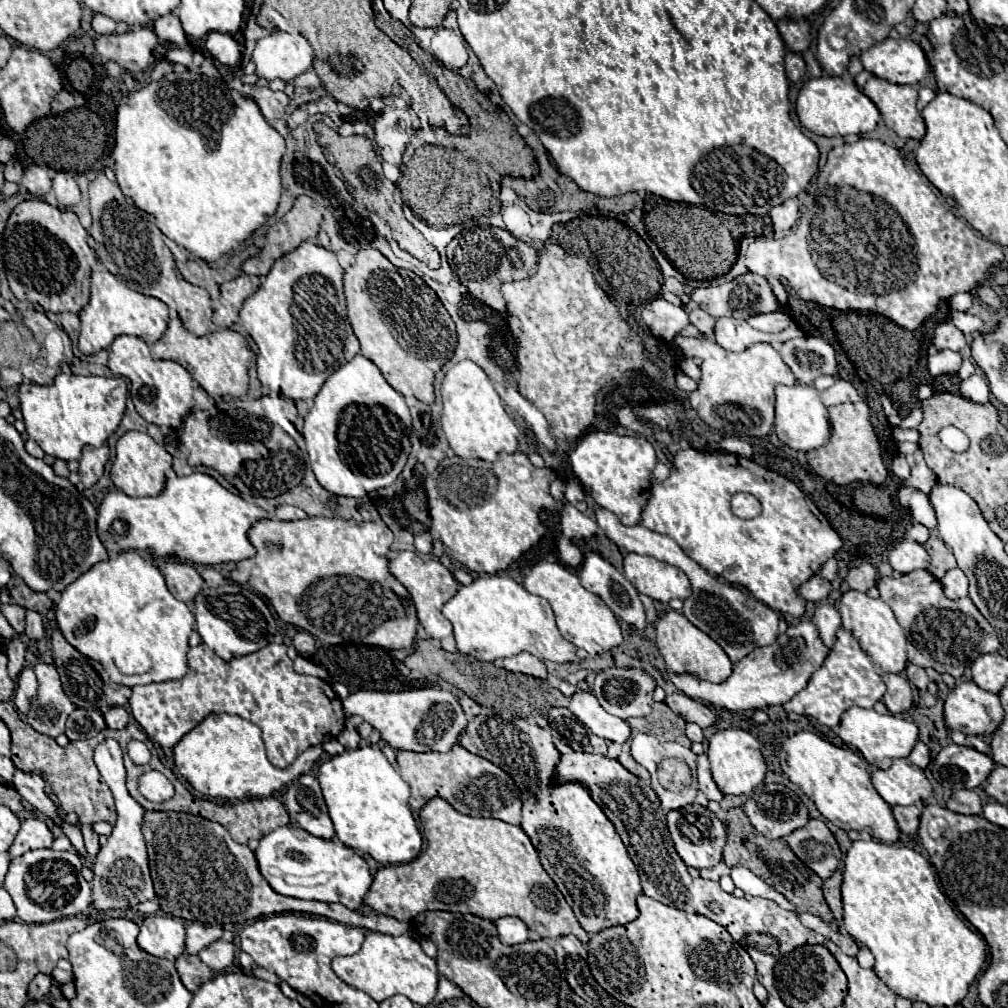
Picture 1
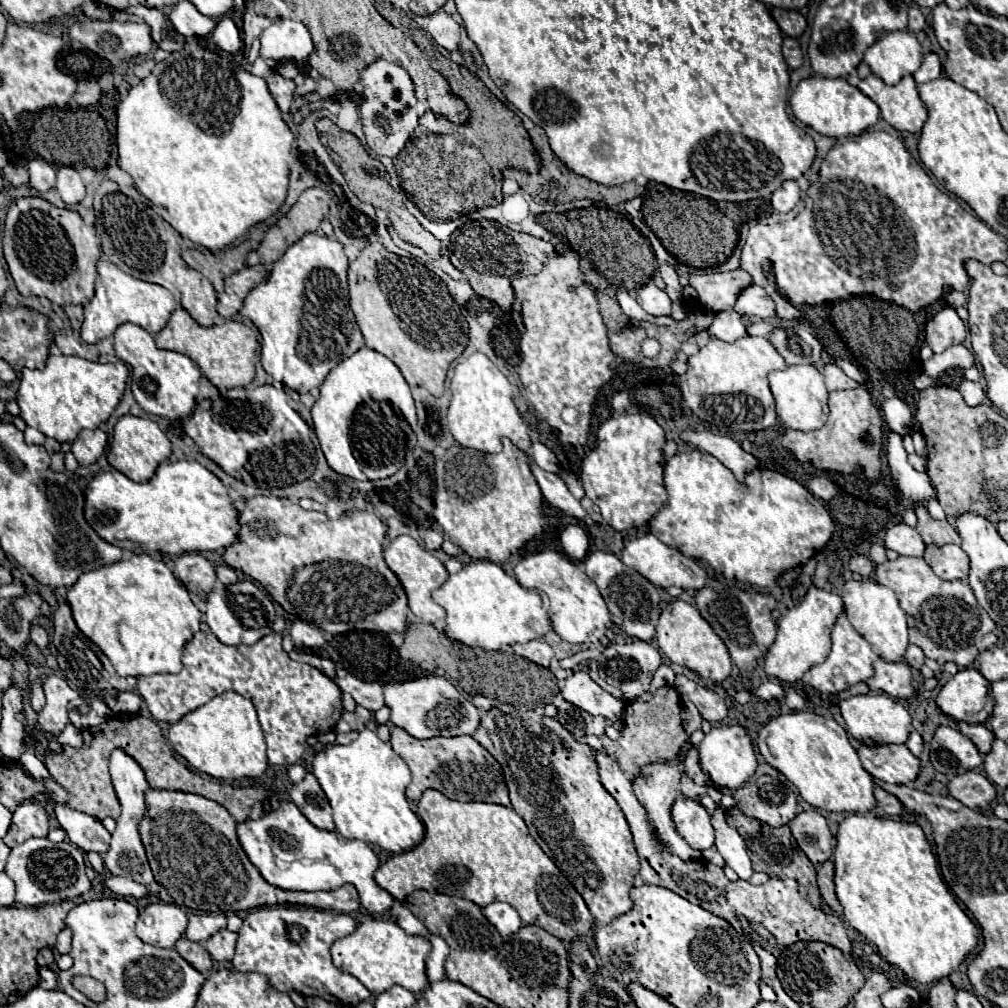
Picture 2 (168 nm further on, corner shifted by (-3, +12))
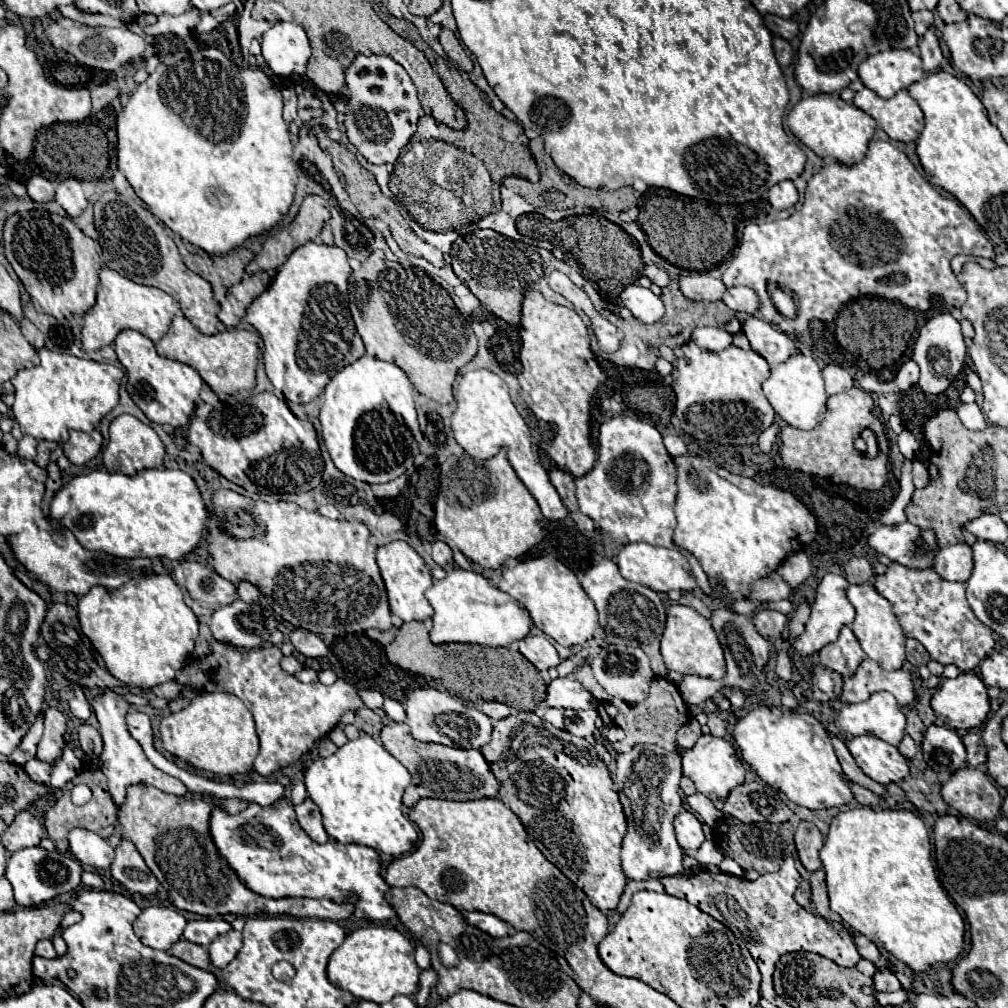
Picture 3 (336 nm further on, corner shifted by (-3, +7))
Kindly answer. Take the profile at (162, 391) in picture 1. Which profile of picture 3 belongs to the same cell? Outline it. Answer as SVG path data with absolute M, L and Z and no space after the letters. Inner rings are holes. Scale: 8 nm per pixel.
M121 331L115 339L115 353L121 365L127 369L127 393L131 395L135 405L147 415L149 421L159 425L167 423L171 427L189 425L197 399L206 401L215 409L221 407L222 402L216 393L206 383L203 384L201 375L195 369L185 363L159 357L153 341L139 331Z

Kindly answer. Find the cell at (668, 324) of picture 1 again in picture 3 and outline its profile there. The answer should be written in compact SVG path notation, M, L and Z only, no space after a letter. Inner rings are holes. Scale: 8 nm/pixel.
M627 285L619 293L619 299L641 323L655 323L665 313L661 299L651 289L645 289L641 285Z

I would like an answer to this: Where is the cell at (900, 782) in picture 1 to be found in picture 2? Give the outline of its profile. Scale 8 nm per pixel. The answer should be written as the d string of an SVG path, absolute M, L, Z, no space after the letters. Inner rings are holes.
M863 746L859 752L863 768L887 784L911 786L921 772L919 758L907 746Z

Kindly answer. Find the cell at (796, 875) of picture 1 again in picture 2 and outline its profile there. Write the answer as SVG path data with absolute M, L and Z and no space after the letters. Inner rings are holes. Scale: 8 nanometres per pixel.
M737 806L727 810L727 822L729 822L729 826L733 826L739 832L745 834L747 850L749 850L755 872L765 872L769 878L793 878L793 880L799 882L799 890L801 890L805 900L809 900L815 908L823 906L821 892L819 892L819 886L817 886L817 870L811 864L811 860L805 856L805 852L797 846L795 838L791 836L789 826L769 828L767 824L763 824L755 818L747 818Z

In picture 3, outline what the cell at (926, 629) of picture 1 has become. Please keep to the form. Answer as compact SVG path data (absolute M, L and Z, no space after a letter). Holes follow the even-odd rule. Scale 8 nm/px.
M891 563L885 575L877 575L875 589L891 603L903 633L925 645L931 659L947 665L953 663L961 671L973 671L993 651L993 631L985 627L971 611L965 599L965 585L941 579L933 569L913 571Z

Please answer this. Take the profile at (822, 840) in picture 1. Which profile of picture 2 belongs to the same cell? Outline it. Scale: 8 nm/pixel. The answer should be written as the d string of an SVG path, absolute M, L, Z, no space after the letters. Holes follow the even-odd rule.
M809 810L797 814L797 818L789 824L789 828L799 848L807 854L807 858L815 864L815 868L819 868L833 856L837 840L829 830L827 820L819 812Z

